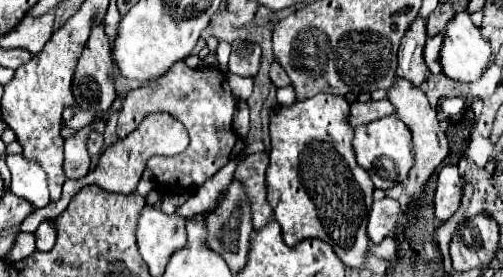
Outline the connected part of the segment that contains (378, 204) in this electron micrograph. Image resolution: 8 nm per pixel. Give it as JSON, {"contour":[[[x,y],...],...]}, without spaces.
{"contour":[[[384,197],[382,201],[374,201],[372,211],[370,211],[370,219],[368,219],[368,237],[374,243],[380,243],[388,235],[392,235],[400,213],[402,213],[400,203],[390,197]]]}

